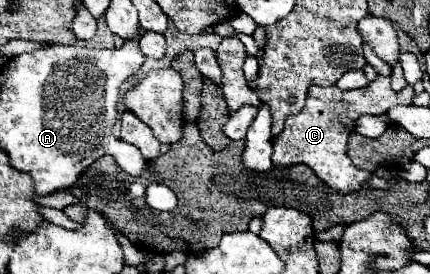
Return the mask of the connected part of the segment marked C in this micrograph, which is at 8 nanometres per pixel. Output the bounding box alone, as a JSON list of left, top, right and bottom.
[273,76,413,194]

